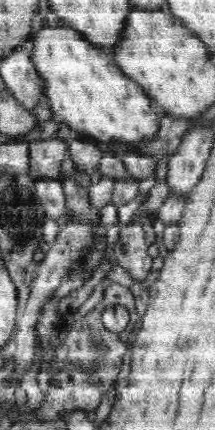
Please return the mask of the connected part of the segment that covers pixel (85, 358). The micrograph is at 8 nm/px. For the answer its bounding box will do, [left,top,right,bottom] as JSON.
[48,282,139,393]

